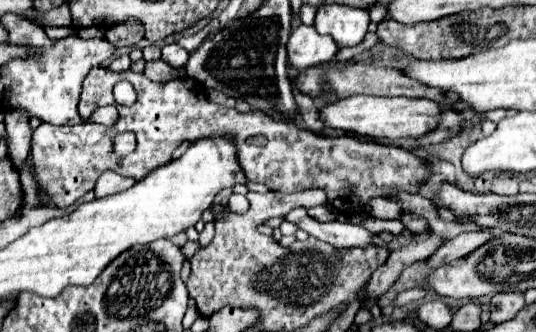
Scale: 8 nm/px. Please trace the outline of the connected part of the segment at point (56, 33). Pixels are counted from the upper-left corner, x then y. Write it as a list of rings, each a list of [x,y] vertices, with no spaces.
[[[44,27],[44,30],[50,39],[61,39],[67,36],[76,35],[76,29],[74,27],[59,27],[59,28],[52,28],[52,27]]]

